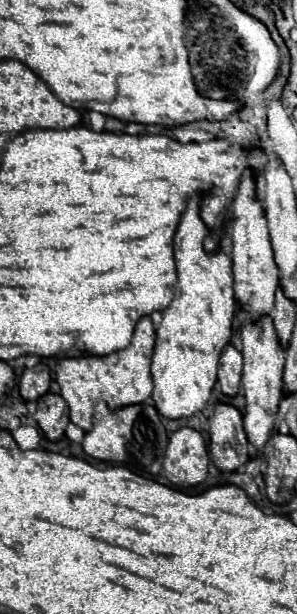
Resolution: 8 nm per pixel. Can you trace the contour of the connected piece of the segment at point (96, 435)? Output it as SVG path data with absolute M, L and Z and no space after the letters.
M100 404L96 408L96 424L92 432L85 435L82 447L86 455L94 459L120 464L142 478L152 478L158 476L162 470L162 458L166 456L168 442L170 434L164 430L162 418L152 406L134 404L112 412L104 404Z

